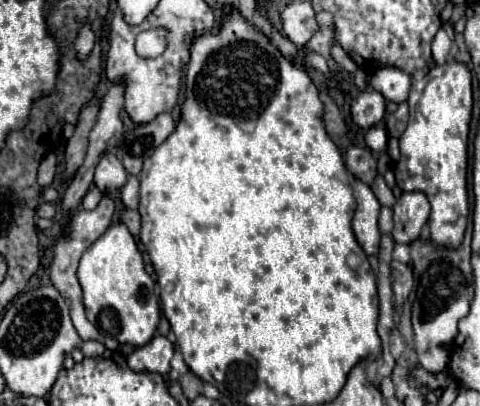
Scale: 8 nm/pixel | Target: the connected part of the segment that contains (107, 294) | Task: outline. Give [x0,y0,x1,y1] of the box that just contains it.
[78,223,160,347]

